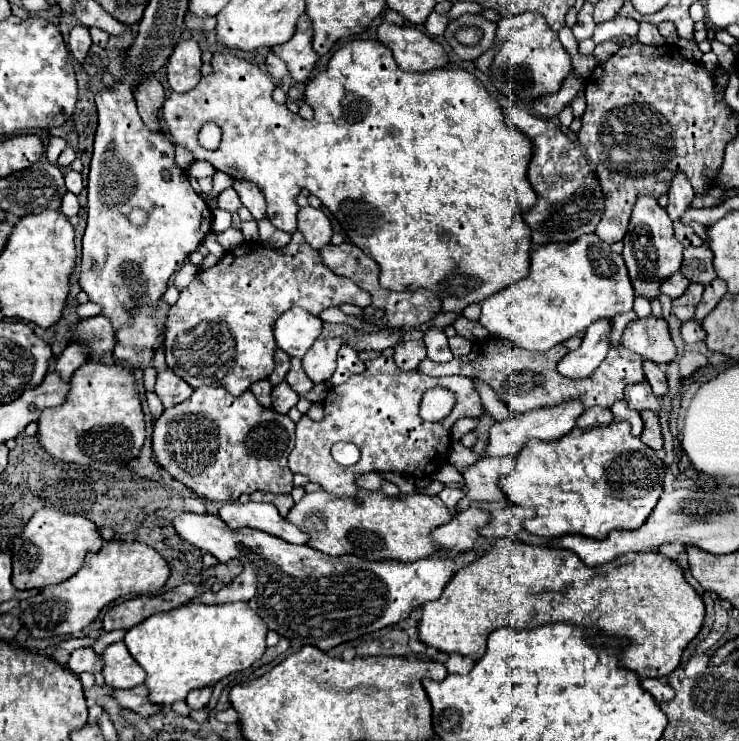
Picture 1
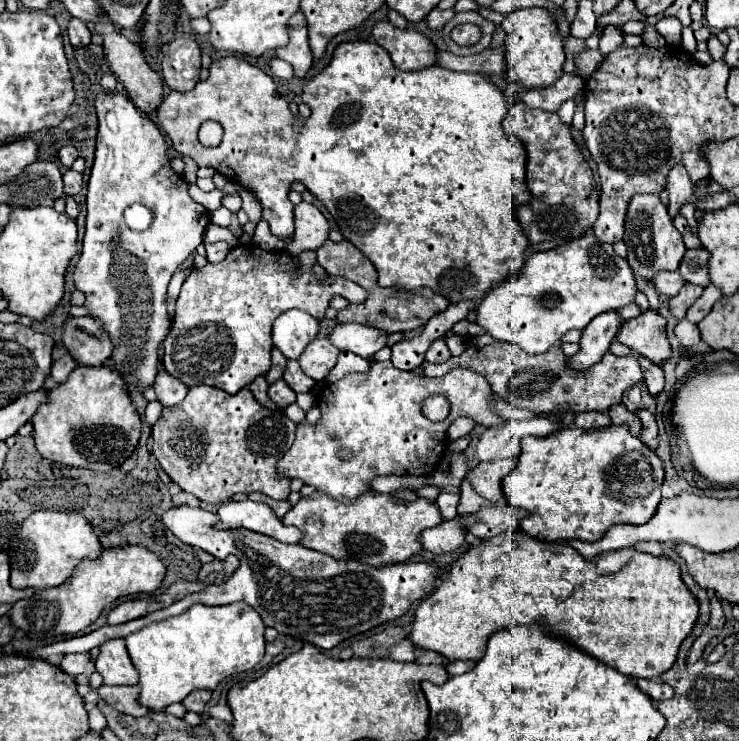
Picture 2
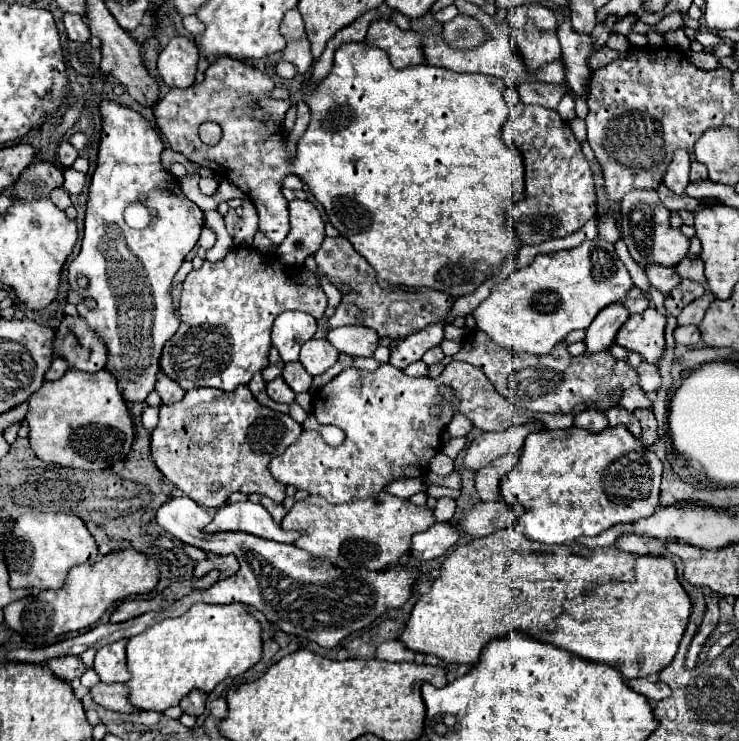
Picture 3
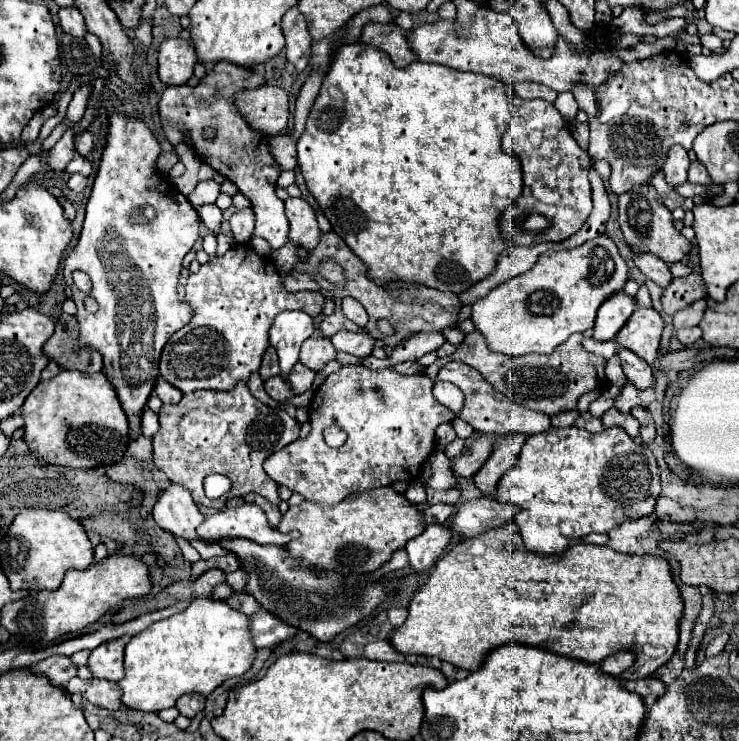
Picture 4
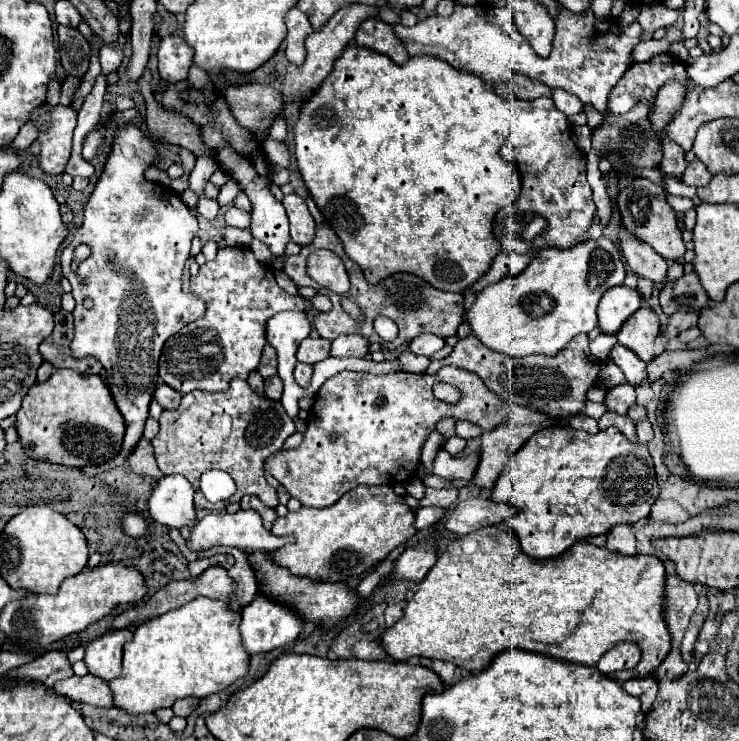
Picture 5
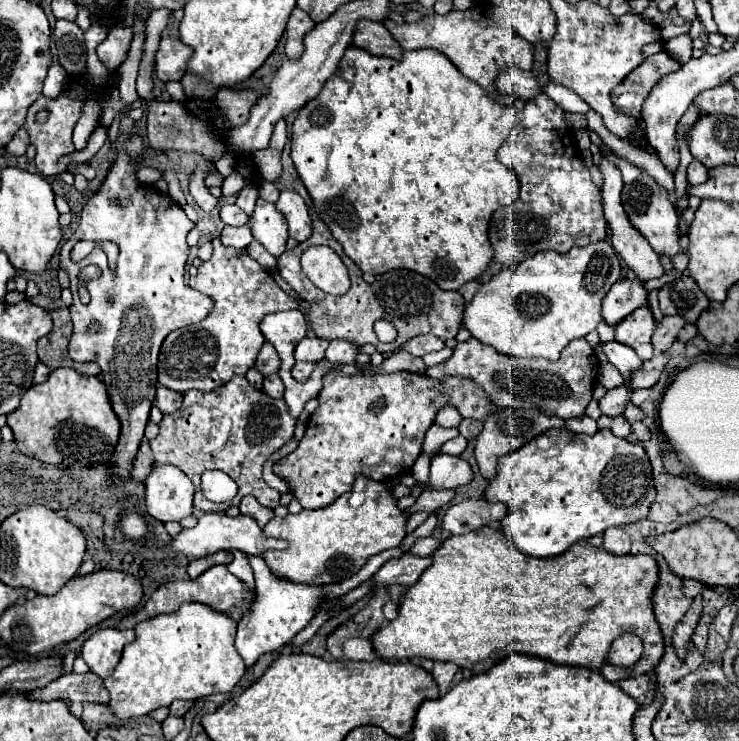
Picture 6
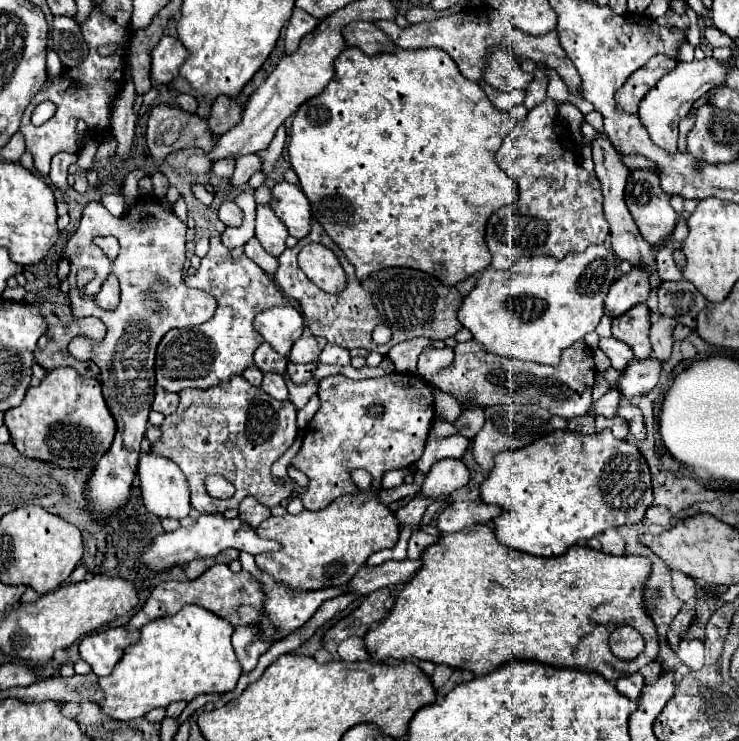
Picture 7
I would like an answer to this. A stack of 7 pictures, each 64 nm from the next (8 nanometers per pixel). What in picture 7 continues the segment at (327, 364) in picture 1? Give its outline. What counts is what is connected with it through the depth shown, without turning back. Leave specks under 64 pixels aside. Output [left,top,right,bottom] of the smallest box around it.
[288,334,326,364]

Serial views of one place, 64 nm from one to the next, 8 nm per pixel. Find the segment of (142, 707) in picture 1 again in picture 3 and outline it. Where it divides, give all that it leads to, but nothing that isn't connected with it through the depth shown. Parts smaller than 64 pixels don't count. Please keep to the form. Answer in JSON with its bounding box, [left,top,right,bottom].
[90,682,138,712]

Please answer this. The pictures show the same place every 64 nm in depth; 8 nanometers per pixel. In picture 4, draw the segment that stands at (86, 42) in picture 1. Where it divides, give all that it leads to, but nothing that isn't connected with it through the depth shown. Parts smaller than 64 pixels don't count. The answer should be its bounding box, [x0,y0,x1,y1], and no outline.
[58,6,86,38]

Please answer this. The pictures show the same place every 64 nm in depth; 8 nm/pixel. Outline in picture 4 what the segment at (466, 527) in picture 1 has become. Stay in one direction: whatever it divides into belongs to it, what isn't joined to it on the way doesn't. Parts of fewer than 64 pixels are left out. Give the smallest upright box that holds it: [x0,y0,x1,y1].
[406,524,450,574]

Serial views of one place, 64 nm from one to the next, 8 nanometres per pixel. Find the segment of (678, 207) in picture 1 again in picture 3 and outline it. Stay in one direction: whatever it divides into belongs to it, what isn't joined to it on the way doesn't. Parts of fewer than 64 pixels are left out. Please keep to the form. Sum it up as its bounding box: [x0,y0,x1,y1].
[664,148,690,194]

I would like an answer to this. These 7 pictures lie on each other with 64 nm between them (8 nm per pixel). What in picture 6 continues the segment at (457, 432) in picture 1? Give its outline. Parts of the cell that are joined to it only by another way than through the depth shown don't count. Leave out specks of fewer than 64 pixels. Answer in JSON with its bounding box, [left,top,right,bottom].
[458,418,482,440]

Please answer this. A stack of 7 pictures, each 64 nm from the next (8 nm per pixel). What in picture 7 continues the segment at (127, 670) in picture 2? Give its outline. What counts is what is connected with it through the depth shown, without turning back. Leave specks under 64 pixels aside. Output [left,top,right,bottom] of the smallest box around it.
[80,626,138,676]

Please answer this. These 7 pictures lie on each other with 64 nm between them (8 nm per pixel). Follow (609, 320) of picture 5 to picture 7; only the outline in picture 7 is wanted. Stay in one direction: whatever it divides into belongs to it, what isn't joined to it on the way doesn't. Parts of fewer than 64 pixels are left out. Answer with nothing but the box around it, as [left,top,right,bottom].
[604,266,650,316]

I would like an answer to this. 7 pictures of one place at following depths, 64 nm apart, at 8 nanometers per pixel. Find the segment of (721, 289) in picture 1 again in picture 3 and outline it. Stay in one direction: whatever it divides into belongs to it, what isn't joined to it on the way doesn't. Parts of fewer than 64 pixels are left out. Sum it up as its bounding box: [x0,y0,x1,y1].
[678,292,712,326]

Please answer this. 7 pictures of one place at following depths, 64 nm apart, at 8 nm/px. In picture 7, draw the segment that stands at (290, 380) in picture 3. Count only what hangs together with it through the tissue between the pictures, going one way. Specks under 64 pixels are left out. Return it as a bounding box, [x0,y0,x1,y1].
[288,364,316,384]

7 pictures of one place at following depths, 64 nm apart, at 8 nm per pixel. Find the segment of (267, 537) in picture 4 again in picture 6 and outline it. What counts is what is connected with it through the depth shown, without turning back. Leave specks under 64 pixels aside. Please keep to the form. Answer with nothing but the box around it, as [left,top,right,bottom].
[168,512,286,560]

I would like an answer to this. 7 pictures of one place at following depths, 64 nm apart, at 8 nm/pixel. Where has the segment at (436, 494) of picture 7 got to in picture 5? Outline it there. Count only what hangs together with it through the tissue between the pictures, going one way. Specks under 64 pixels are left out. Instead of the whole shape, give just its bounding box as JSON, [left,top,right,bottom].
[432,450,478,482]

